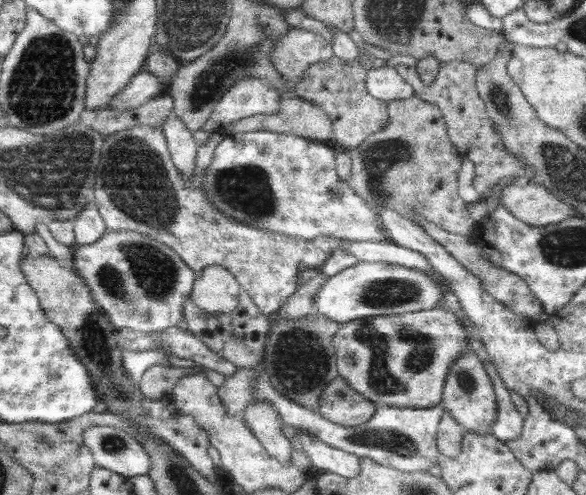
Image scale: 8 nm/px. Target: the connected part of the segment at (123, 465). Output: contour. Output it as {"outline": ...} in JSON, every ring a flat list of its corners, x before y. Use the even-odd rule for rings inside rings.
{"outline":[[102,425,88,427,82,436,97,467,104,467,128,479,145,475,151,467,151,460,140,444,140,436]]}

